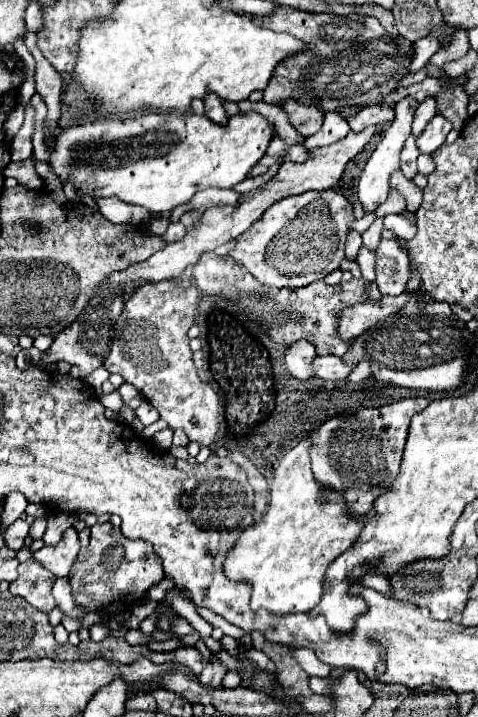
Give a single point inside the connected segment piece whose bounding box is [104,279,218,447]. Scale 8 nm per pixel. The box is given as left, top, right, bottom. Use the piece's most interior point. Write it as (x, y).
(150, 350)

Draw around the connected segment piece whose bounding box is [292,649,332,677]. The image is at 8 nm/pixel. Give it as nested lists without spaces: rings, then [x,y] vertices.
[[[294,649],[292,653],[294,653],[294,659],[300,663],[300,667],[302,667],[308,675],[314,675],[314,677],[328,677],[328,675],[330,675],[332,667],[326,665],[326,663],[322,663],[322,661],[314,655],[314,651],[310,651],[310,649]]]

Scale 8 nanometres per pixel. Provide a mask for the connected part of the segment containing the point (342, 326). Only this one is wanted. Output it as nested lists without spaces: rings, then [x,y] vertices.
[[[402,293],[398,297],[382,297],[378,301],[366,299],[362,303],[356,303],[352,307],[342,309],[338,315],[338,337],[342,341],[350,341],[358,333],[364,333],[370,329],[370,325],[376,325],[378,319],[388,317],[390,313],[396,313],[402,309],[402,305],[408,301],[408,295]]]

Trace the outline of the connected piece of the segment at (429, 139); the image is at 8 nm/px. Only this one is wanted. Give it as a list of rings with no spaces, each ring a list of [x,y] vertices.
[[[436,114],[422,131],[422,137],[418,137],[418,151],[420,153],[434,153],[446,139],[446,135],[452,130],[452,125]]]

